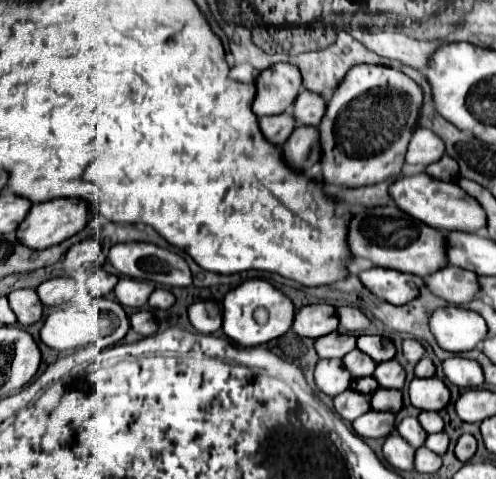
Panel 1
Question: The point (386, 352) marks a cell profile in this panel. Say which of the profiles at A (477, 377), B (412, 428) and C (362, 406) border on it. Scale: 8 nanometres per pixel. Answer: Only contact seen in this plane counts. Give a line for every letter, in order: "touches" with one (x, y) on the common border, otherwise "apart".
A: apart
B: apart
C: apart

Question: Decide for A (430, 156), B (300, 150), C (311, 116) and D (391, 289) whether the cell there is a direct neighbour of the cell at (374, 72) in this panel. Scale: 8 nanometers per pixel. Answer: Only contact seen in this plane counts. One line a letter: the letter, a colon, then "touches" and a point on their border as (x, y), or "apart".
A: touches (408, 144)
B: touches (319, 142)
C: touches (324, 114)
D: apart

